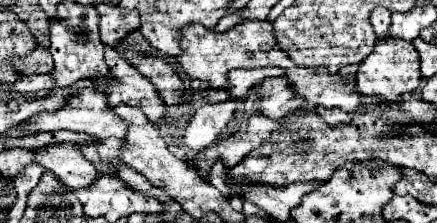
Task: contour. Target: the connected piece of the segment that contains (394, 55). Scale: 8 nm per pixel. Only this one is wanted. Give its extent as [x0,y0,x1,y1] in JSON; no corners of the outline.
[357,38,421,104]

